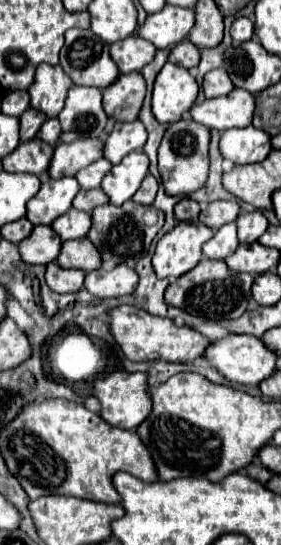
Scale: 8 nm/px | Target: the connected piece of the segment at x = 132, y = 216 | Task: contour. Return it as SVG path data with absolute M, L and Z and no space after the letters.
M111 202L105 206L97 206L97 210L93 210L93 226L87 234L87 238L99 248L101 258L103 258L103 268L113 268L117 264L129 264L131 268L135 266L137 260L141 260L147 252L149 246L153 242L153 238L157 236L157 232L163 226L163 214L159 216L159 220L149 226L145 220L145 206L139 206L135 202L125 202L123 206L113 206Z

